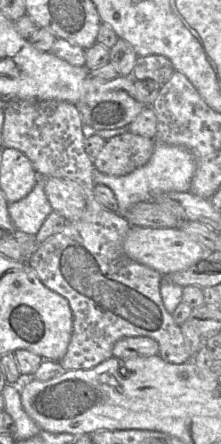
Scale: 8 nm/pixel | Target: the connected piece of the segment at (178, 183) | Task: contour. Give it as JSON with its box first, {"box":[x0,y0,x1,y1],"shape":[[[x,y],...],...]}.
{"box":[93,140,195,217],"shape":[[[155,140],[155,148],[150,160],[142,167],[124,176],[110,176],[95,170],[93,180],[95,184],[109,187],[115,194],[117,213],[124,217],[126,212],[139,202],[152,201],[159,193],[190,190],[191,181],[195,173],[195,161],[191,152],[179,145],[168,145]]]}

